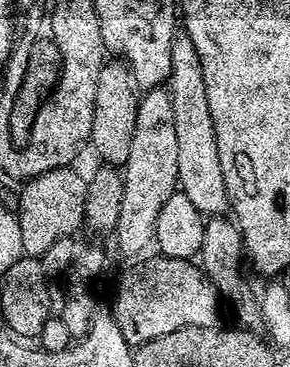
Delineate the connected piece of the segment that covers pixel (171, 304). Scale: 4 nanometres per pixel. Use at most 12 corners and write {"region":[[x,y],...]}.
{"region":[[155,255],[120,283],[128,345],[220,324],[206,268]]}

